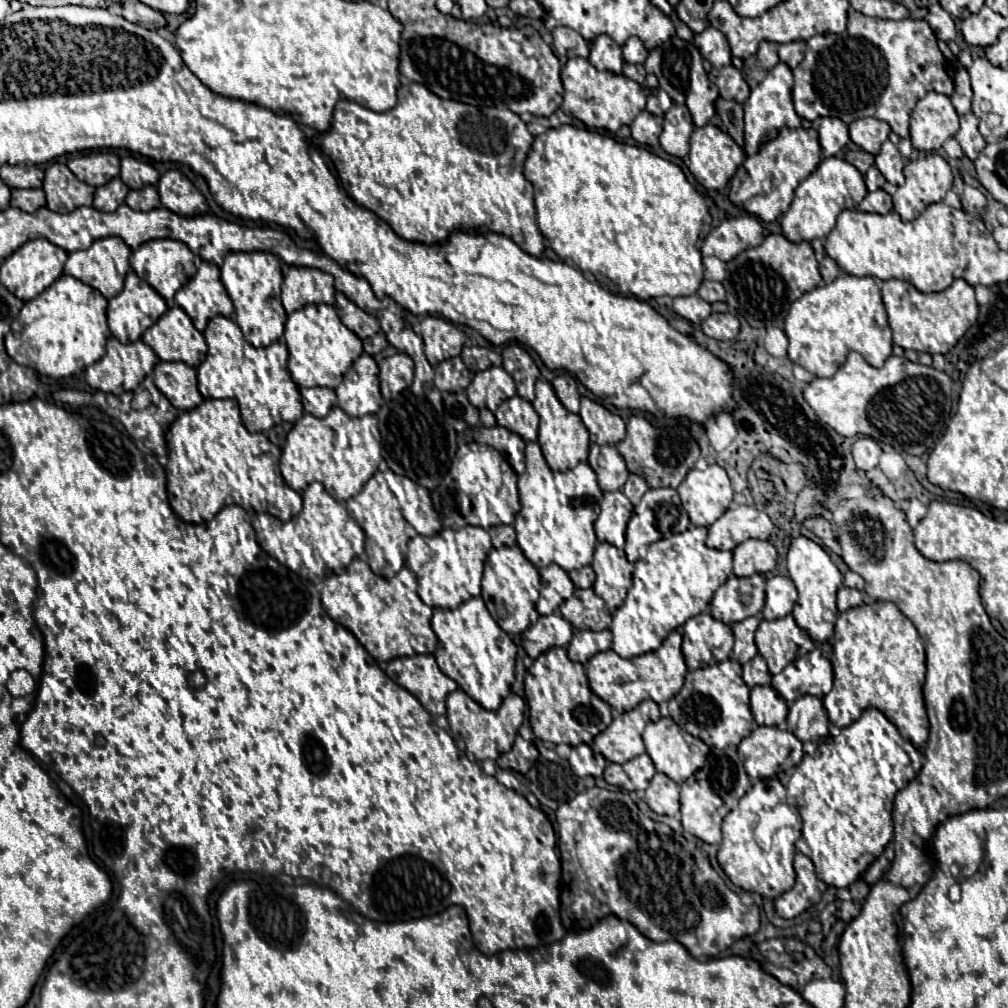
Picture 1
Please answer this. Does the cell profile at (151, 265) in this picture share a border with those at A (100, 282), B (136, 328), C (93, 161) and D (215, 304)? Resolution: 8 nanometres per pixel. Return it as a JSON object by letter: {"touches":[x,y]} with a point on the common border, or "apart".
{"A":{"touches":[128,260]},"B":{"touches":[151,286]},"C":"apart","D":{"touches":[185,282]}}

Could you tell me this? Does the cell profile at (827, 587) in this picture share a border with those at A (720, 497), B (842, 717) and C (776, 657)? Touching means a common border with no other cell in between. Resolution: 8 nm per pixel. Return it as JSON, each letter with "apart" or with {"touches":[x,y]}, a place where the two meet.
{"A":"apart","B":{"touches":[833,626]},"C":{"touches":[803,629]}}

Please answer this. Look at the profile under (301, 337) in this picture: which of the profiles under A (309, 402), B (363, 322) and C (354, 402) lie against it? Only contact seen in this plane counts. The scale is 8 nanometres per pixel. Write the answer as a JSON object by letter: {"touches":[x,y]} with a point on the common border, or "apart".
{"A":{"touches":[317,386]},"B":{"touches":[345,324]},"C":{"touches":[347,370]}}

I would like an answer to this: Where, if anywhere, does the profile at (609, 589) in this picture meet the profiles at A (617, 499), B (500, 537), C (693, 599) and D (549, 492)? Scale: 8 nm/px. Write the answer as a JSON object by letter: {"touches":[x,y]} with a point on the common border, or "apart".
{"A":{"touches":[610,543]},"B":"apart","C":{"touches":[627,590]},"D":{"touches":[593,552]}}

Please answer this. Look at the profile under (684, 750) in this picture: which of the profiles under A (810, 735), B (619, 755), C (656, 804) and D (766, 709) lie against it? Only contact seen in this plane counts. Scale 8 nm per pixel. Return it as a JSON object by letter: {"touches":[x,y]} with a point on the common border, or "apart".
{"A":"apart","B":{"touches":[644,729]},"C":{"touches":[667,776]},"D":"apart"}

